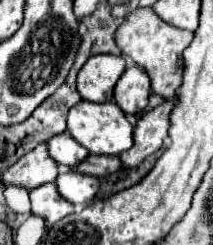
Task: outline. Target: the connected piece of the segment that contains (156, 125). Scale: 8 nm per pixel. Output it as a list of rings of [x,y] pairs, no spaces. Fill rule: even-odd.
[[[165,101],[153,111],[145,113],[139,117],[135,131],[133,131],[133,147],[131,151],[125,151],[119,159],[123,167],[137,167],[147,155],[155,153],[161,149],[163,139],[167,137],[169,131],[169,115],[173,109],[173,101]]]

